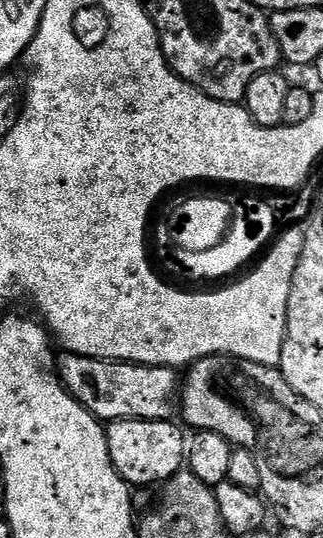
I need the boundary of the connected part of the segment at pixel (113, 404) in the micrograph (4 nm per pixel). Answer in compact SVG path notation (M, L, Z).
M71 352L64 356L55 365L61 384L98 421L167 421L174 416L175 402L179 397L176 368L133 365L130 361L100 361L98 357Z

